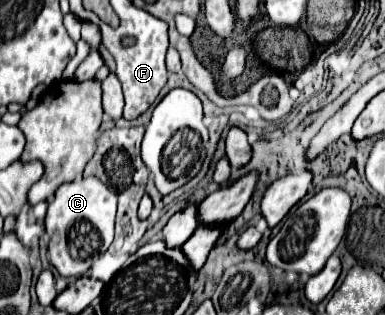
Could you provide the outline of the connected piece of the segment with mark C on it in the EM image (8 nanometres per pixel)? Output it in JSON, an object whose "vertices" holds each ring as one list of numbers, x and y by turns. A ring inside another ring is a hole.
{"vertices":[[81,177,65,183,49,203,45,229,49,235,49,259,63,277,83,275,113,241,117,195,97,177],[77,229,77,231,75,231]]}

